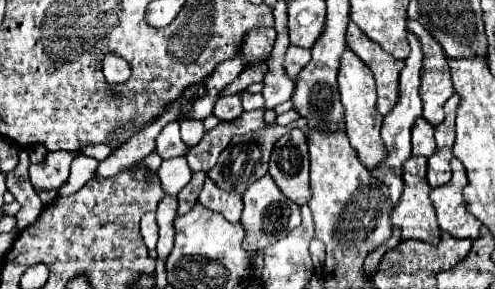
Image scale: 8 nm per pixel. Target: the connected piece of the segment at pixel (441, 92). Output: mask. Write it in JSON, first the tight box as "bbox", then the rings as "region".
{"bbox":[406,21,454,125],"region":[[[408,21],[406,29],[418,35],[424,49],[424,69],[420,73],[422,75],[420,97],[424,103],[422,117],[432,125],[440,125],[440,121],[444,121],[442,105],[454,93],[450,85],[448,61],[444,57],[444,51],[440,49],[440,43],[432,39],[430,33],[418,21]]]}

